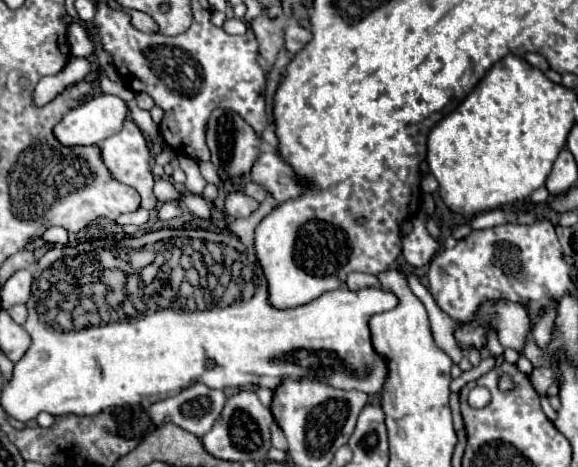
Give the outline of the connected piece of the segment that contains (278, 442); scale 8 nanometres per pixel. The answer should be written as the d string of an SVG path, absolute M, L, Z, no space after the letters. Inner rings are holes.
M274 421L272 425L270 425L270 433L272 433L272 445L276 447L276 449L282 449L282 451L286 451L286 437L284 437L284 433L282 433L282 429L278 427L278 423Z

